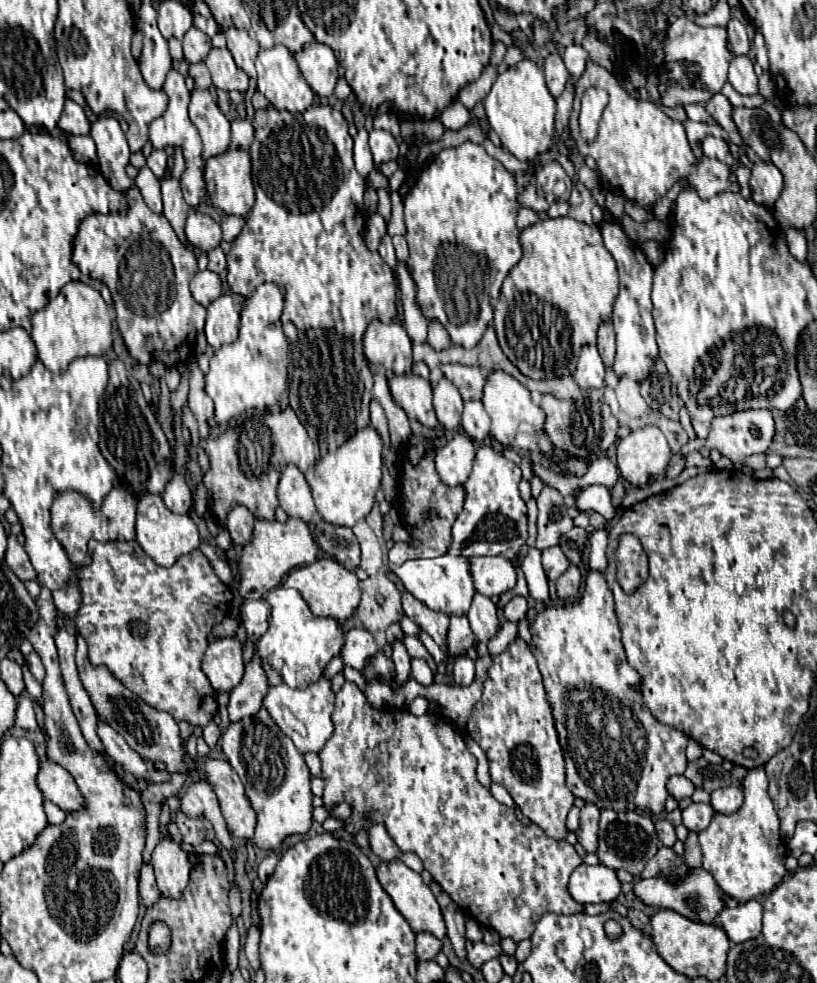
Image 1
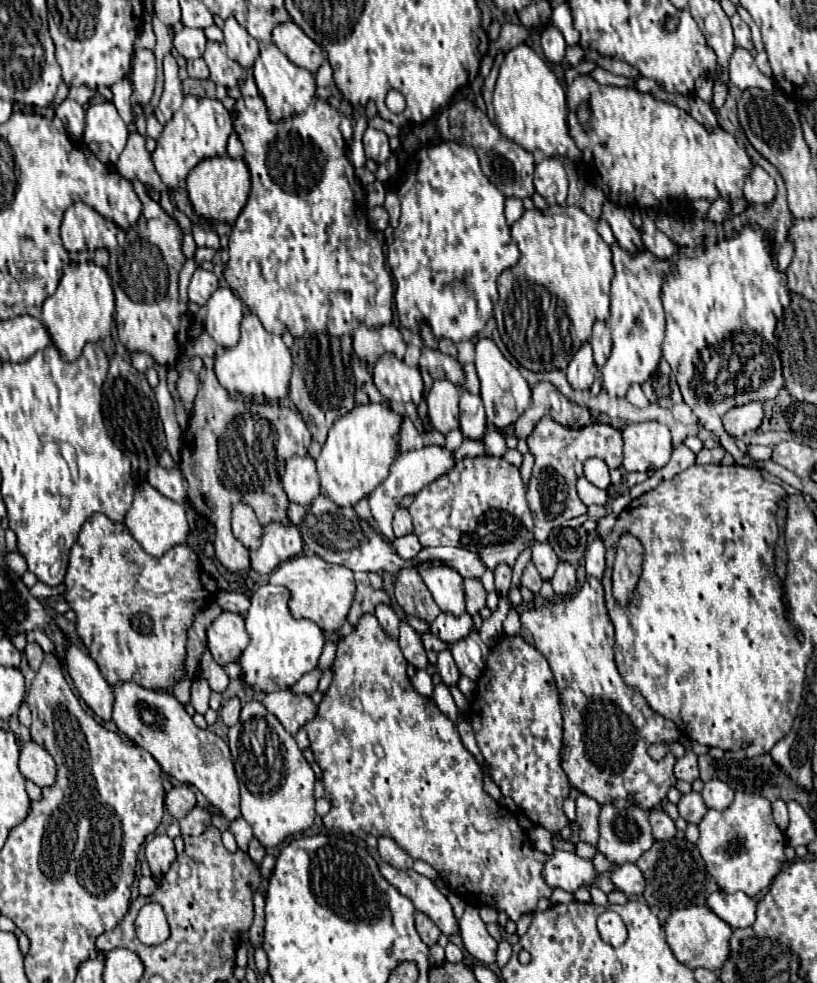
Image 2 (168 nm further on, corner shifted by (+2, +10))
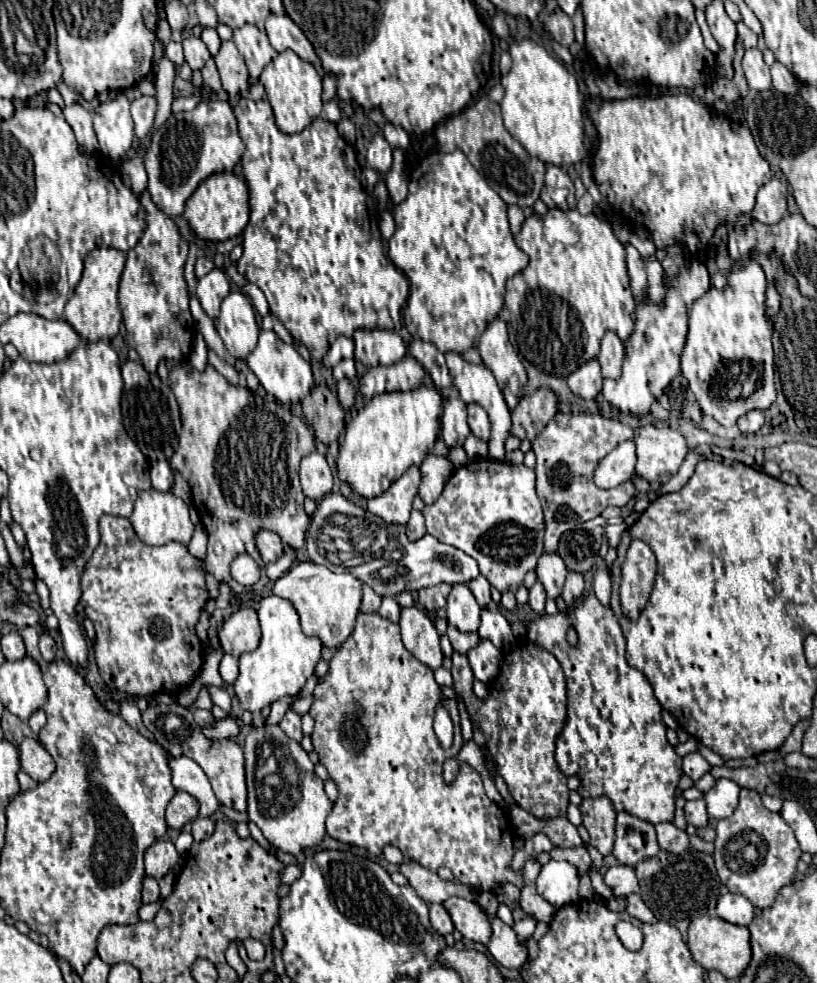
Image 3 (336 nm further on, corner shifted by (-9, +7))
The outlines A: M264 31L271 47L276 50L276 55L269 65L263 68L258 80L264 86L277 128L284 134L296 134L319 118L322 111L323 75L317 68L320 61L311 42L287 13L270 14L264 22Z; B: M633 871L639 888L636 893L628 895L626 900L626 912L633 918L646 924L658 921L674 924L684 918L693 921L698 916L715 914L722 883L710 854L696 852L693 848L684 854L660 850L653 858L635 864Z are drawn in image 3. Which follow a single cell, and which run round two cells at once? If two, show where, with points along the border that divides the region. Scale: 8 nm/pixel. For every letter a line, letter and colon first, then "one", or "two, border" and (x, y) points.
A: two, border (276, 53), (284, 49), (292, 49), (300, 57), (316, 66)
B: two, border (636, 893), (646, 907), (658, 920)

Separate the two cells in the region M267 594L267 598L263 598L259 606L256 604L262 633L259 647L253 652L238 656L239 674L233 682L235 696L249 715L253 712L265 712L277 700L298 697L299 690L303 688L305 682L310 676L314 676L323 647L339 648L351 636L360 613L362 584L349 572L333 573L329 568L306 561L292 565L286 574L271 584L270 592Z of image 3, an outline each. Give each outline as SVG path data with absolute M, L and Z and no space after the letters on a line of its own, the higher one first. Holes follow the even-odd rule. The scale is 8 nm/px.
M309 561L295 563L271 584L270 592L289 600L298 614L302 632L319 638L323 646L336 649L351 636L360 613L362 584L349 572L333 573L329 568Z
M271 592L267 594L267 598L259 602L259 606L256 604L262 633L259 647L253 652L238 656L239 674L233 682L235 696L249 715L253 712L265 712L277 700L298 697L305 682L310 676L314 676L324 647L319 638L302 632L298 614L289 600Z

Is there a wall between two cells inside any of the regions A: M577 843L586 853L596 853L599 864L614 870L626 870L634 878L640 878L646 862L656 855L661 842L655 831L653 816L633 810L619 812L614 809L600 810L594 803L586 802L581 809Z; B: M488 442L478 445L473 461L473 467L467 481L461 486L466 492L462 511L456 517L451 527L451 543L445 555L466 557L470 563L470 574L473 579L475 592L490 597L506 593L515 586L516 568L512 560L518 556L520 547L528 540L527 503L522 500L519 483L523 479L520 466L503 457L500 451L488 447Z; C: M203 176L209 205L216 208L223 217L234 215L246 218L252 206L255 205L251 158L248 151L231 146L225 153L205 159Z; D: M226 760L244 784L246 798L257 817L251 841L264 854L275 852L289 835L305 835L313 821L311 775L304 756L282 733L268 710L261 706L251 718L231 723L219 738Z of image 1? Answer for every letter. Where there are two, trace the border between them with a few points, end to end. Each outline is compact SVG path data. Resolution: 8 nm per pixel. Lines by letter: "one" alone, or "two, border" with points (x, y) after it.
A: two, border (601, 810), (598, 820), (596, 852)
B: two, border (467, 558), (473, 555), (498, 555), (511, 561)
C: one
D: one

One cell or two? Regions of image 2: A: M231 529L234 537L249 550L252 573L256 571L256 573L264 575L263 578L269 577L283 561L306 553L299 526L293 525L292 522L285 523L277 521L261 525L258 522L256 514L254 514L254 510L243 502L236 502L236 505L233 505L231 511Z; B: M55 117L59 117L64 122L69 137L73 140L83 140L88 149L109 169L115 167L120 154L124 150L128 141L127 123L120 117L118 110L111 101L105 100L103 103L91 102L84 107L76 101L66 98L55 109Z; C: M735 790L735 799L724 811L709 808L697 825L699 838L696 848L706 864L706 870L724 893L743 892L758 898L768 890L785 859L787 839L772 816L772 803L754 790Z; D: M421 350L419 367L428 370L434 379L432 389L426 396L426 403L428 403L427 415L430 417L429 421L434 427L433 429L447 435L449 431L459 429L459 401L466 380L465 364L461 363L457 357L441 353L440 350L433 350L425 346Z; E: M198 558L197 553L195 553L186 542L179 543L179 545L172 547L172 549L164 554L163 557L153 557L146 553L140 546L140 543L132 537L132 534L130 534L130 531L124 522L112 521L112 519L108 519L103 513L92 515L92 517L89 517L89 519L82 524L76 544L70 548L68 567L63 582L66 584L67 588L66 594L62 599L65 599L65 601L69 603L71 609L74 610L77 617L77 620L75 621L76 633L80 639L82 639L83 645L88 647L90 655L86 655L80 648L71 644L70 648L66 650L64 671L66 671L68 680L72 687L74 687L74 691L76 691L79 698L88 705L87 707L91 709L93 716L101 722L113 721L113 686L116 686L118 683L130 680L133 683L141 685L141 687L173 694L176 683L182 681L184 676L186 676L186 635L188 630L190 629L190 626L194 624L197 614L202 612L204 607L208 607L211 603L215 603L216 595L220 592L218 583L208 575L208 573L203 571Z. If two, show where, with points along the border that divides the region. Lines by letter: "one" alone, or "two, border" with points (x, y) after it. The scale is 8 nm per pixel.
A: two, border (262, 525), (260, 544), (256, 548), (249, 550)
B: two, border (85, 107), (84, 123), (82, 138)
C: one
D: two, border (434, 380), (444, 378), (450, 380), (461, 389)
E: two, border (88, 656), (94, 661), (101, 676), (112, 686)

